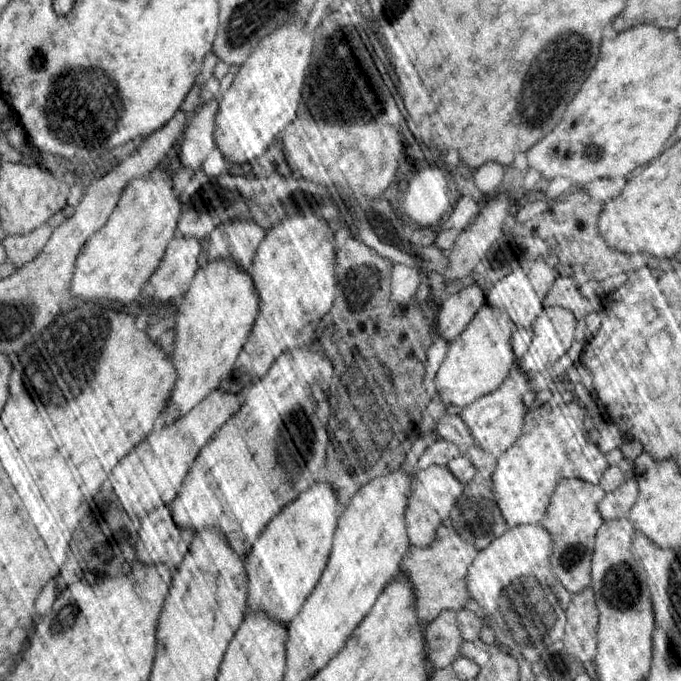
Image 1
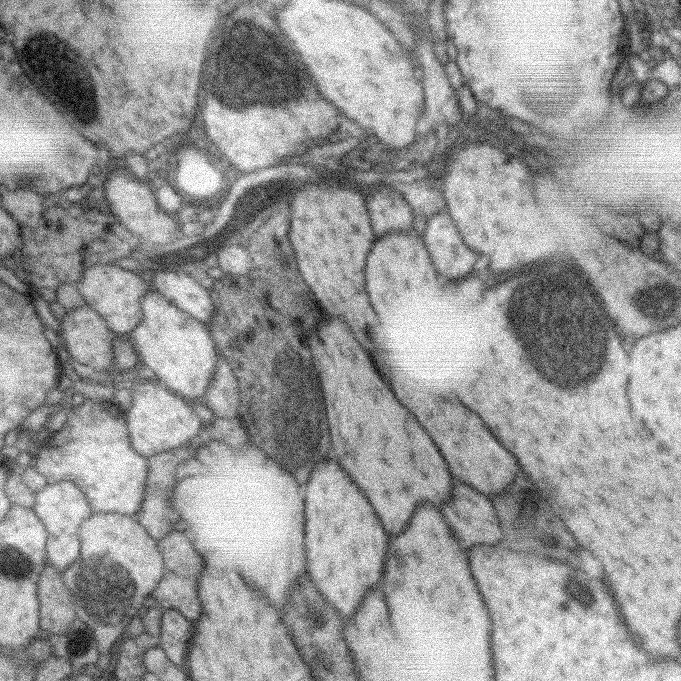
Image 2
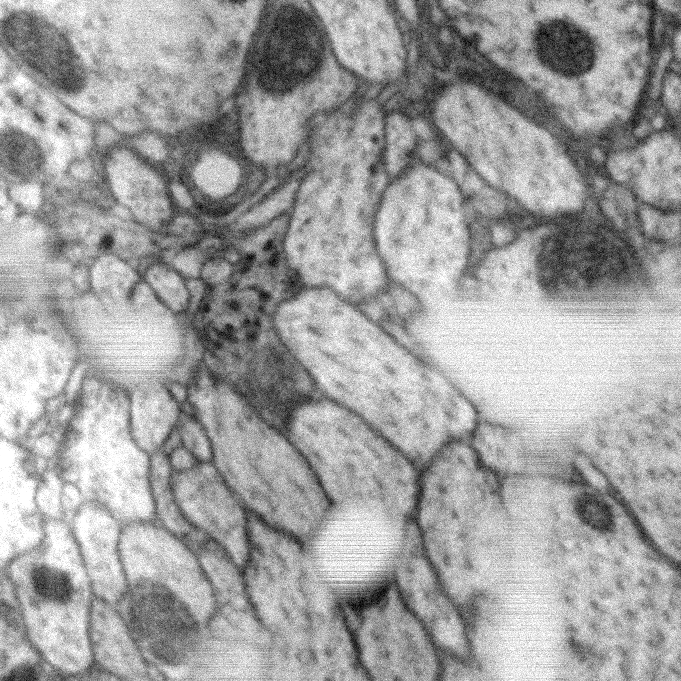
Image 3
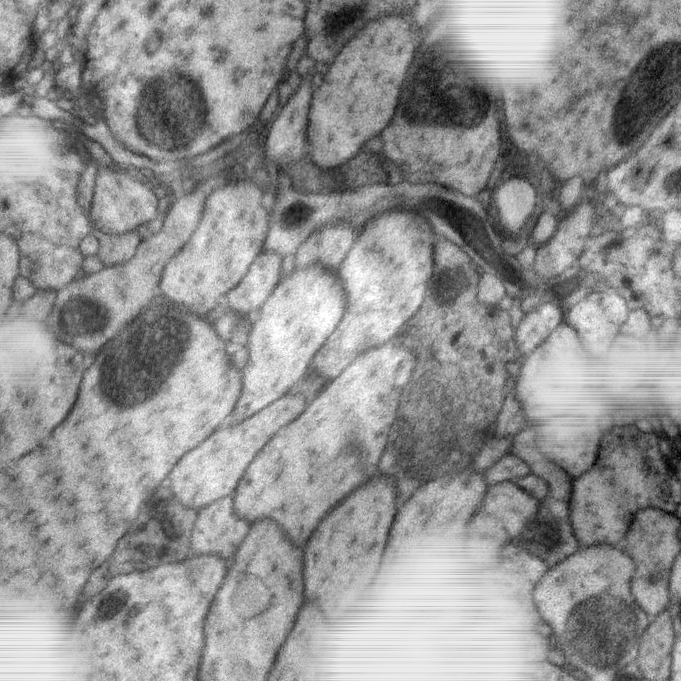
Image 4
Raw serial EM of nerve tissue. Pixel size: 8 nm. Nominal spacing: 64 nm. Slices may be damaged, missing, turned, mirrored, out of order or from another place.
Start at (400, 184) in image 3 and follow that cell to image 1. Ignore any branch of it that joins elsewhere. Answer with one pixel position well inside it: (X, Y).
(212, 324)

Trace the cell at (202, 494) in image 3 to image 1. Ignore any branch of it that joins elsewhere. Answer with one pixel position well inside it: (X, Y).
(434, 490)

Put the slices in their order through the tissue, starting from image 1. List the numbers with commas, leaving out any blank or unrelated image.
1, 4, 2, 3

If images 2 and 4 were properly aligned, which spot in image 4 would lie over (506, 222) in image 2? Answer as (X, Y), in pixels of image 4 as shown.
(209, 257)

